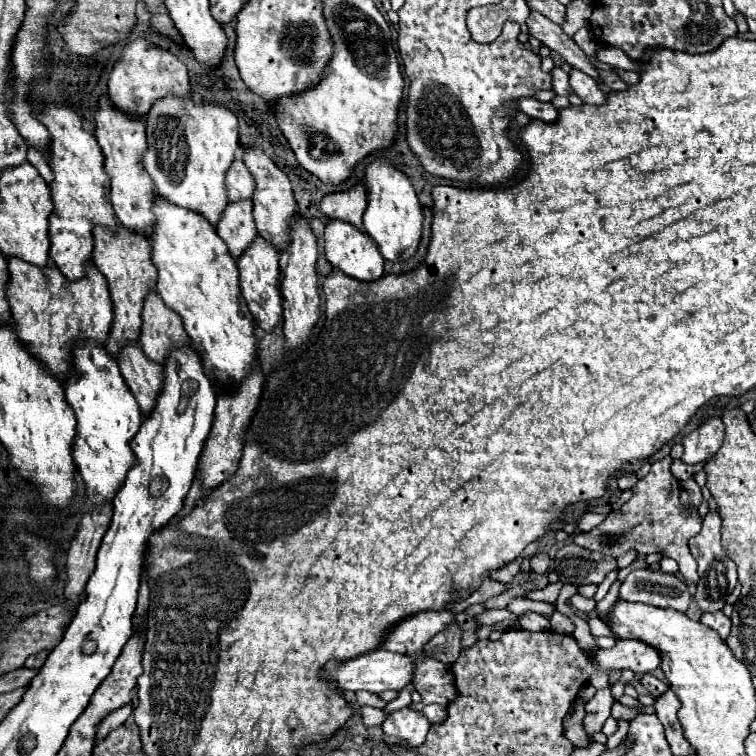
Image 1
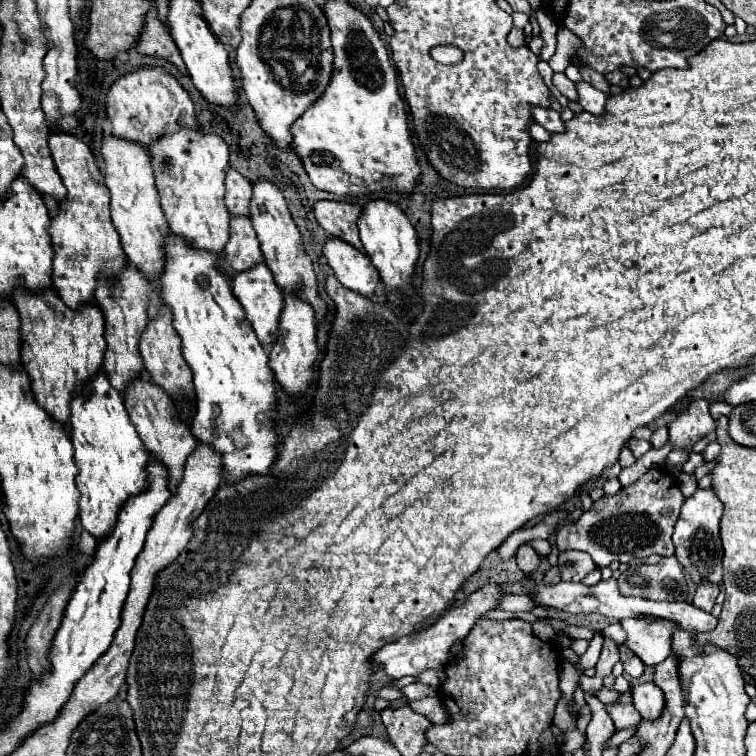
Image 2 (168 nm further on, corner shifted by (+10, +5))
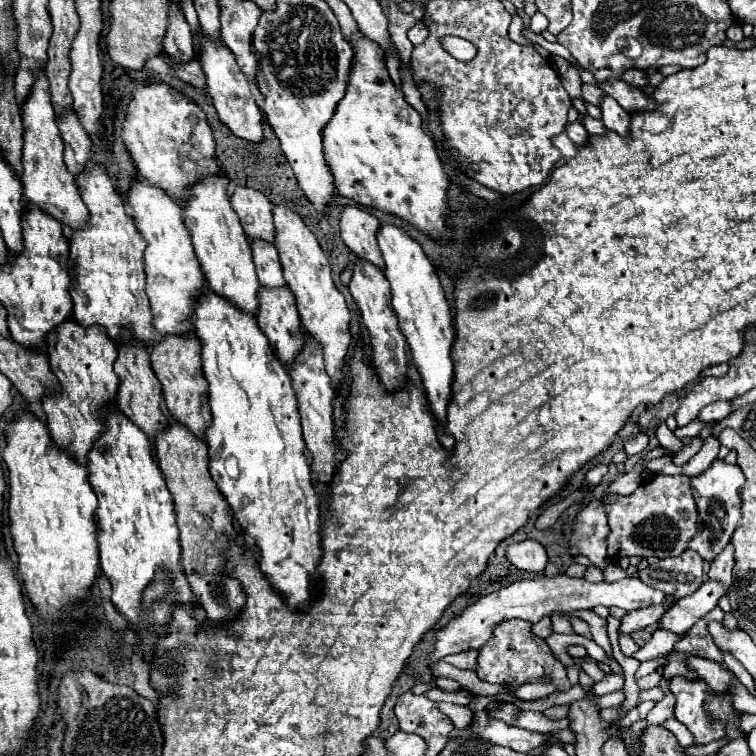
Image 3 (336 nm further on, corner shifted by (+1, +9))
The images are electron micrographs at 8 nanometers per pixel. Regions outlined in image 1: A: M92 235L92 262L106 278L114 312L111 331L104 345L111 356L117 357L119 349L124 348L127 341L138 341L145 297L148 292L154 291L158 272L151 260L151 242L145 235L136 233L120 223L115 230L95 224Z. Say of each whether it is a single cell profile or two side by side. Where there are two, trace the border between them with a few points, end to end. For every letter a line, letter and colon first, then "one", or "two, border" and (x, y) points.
A: one

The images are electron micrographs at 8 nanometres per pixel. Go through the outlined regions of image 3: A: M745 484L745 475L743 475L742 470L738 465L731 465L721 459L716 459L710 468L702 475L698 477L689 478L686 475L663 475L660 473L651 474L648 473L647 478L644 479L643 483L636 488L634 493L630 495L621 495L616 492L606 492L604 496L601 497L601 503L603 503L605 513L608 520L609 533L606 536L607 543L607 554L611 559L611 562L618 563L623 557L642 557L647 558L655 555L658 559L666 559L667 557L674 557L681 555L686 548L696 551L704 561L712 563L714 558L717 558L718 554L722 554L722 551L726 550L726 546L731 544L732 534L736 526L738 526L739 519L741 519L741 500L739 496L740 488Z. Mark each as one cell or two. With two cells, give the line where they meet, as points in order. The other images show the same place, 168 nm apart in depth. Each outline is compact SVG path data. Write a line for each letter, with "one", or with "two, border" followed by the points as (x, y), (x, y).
A: two, border (690, 478), (692, 497), (698, 516), (696, 530), (686, 543), (687, 547)

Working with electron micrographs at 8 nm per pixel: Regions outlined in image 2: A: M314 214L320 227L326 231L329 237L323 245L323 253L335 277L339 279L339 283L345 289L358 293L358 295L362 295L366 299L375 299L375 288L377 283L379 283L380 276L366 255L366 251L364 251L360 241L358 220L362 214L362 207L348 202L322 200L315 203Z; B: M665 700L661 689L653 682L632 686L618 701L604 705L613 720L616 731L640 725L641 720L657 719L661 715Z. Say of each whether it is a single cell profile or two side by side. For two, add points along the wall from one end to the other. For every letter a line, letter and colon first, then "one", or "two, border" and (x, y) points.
A: two, border (329, 237), (338, 237), (365, 254)
B: two, border (632, 691), (631, 704), (642, 719)

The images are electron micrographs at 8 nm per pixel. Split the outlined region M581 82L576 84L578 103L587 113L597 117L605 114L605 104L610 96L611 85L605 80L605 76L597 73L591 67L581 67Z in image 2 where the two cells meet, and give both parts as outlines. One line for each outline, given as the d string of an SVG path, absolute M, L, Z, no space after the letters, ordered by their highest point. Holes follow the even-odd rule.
M578 66L578 69L581 71L580 74L583 78L583 81L590 83L592 87L595 87L595 89L598 89L598 91L602 91L605 93L605 95L610 96L609 92L611 91L611 85L605 80L604 75L597 73L597 71L591 67Z
M583 80L576 84L576 91L578 93L578 103L587 113L597 117L605 114L605 104L608 99L605 93L598 91L590 83Z

